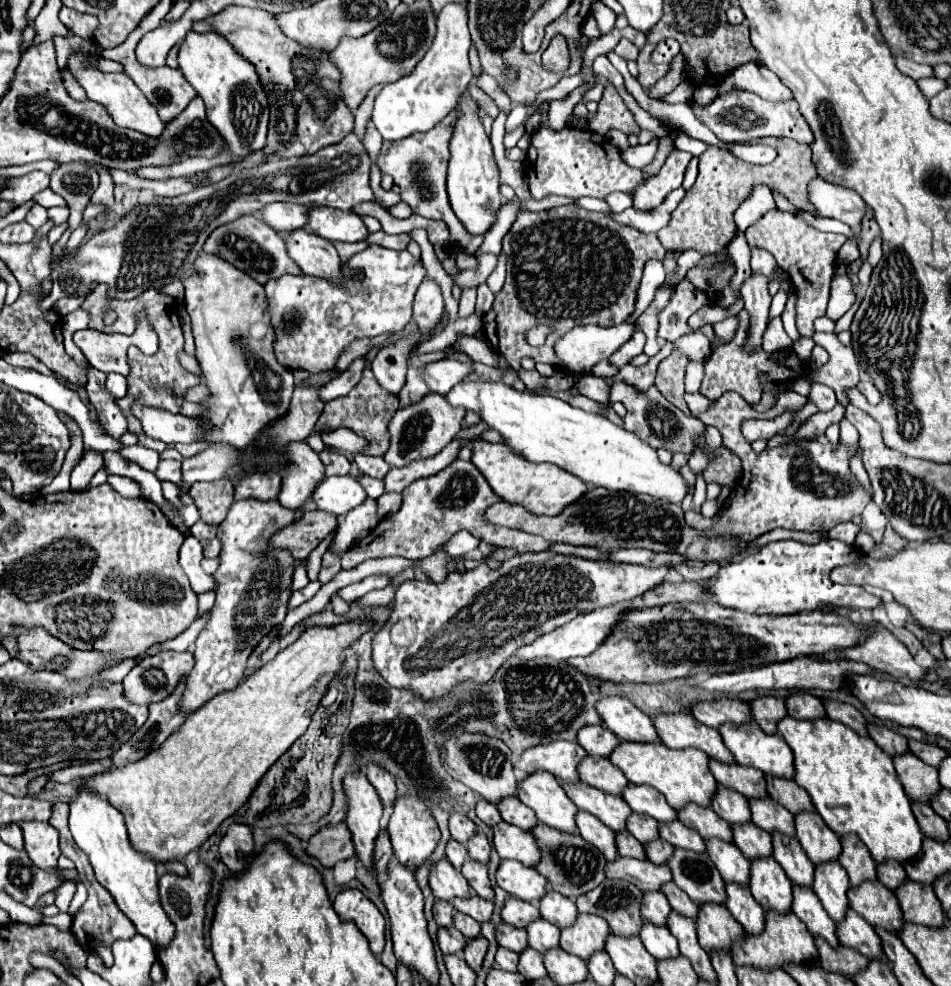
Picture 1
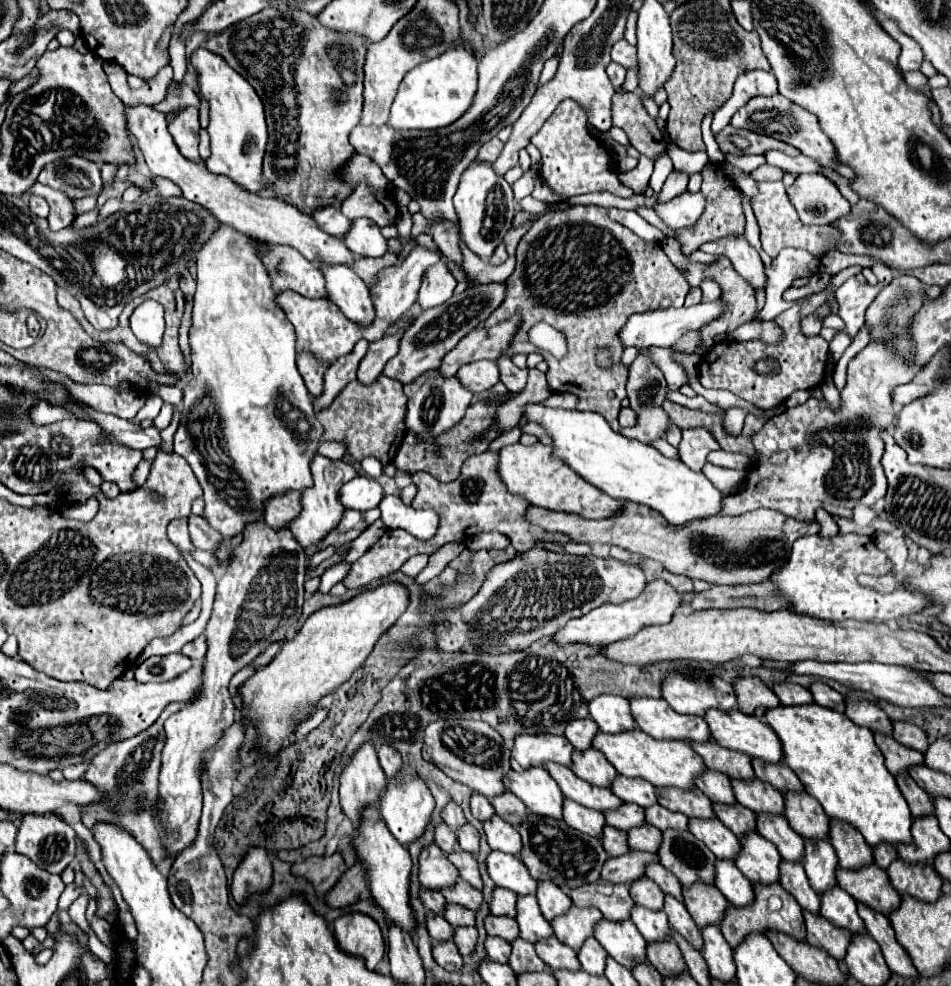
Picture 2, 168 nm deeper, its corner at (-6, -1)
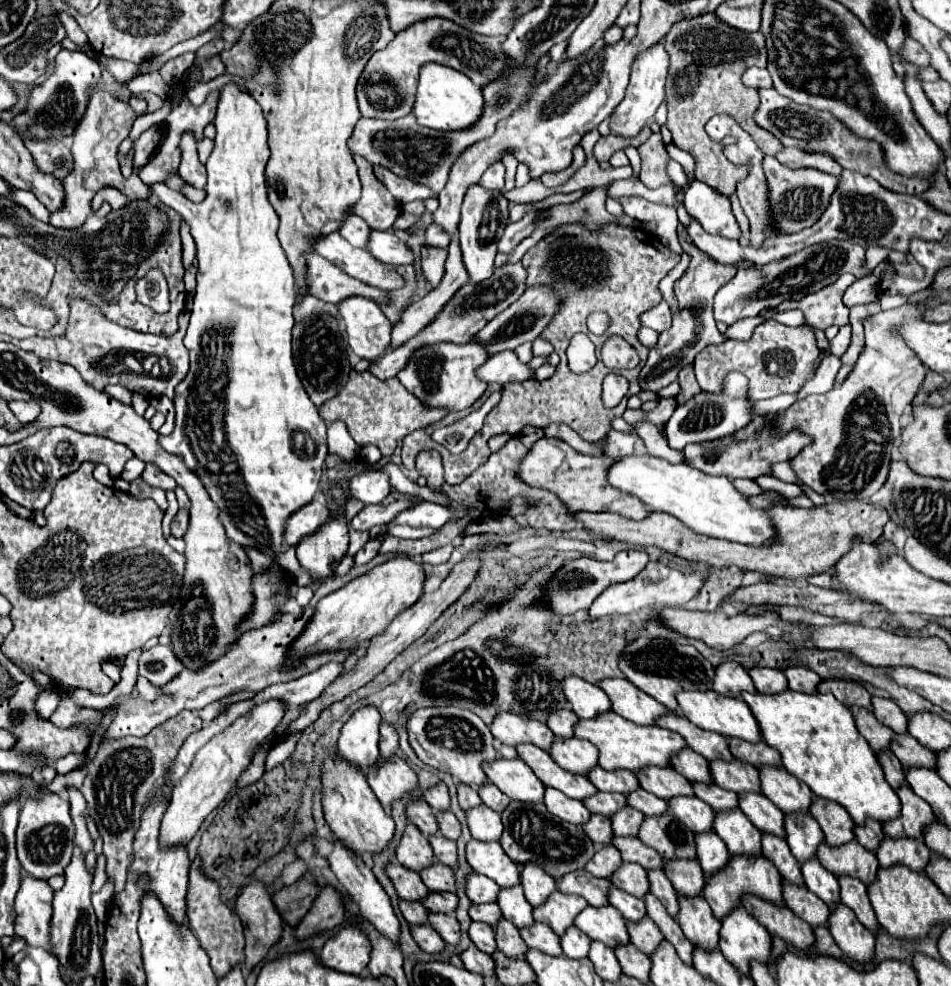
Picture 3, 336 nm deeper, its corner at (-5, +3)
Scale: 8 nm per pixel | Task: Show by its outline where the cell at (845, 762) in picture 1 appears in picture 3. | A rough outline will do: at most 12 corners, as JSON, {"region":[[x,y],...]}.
{"region":[[743,691],[763,741],[855,825],[901,803],[833,695]]}

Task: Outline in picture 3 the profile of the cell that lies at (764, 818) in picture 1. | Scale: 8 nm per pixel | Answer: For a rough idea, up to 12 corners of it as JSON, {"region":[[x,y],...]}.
{"region":[[741,759],[709,761],[713,783],[761,791],[759,771]]}

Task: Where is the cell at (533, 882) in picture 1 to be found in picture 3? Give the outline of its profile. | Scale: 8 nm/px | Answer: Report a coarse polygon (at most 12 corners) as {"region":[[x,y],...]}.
{"region":[[471,839],[467,863],[499,887],[521,883],[519,865],[497,841]]}

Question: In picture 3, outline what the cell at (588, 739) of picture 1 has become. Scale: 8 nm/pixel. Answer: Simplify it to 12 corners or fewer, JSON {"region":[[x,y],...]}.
{"region":[[569,709],[549,713],[547,727],[555,737],[573,737],[579,719]]}

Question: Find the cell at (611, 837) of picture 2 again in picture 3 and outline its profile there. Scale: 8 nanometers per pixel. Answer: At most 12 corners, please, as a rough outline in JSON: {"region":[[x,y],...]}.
{"region":[[605,815],[581,825],[593,843],[609,845],[613,831]]}

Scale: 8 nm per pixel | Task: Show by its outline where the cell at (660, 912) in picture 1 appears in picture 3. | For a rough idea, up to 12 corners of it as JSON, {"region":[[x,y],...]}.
{"region":[[623,863],[611,883],[635,897],[649,891],[645,869]]}

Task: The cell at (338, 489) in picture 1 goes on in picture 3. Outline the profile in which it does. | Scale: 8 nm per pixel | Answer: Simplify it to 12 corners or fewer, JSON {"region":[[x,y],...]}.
{"region":[[381,471],[351,479],[351,495],[365,505],[381,503],[391,493]]}

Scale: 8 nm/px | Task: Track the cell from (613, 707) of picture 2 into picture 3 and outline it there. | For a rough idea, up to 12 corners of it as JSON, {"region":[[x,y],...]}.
{"region":[[571,675],[561,681],[579,719],[609,711],[597,685]]}

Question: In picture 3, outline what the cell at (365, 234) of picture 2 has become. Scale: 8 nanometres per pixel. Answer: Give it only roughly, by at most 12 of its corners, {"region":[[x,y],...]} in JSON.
{"region":[[373,231],[369,253],[389,265],[413,265],[411,247],[391,231]]}

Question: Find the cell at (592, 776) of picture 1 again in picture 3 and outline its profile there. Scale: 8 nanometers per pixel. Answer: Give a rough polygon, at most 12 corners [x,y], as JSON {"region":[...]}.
{"region":[[577,737],[555,739],[547,753],[569,773],[587,775],[597,749]]}

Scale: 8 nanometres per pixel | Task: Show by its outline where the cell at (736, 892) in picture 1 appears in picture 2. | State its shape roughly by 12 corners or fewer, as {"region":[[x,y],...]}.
{"region":[[718,863],[716,887],[734,907],[754,903],[752,883],[734,863]]}

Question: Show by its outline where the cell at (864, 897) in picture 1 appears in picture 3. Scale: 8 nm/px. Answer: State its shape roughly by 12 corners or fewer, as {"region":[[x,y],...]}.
{"region":[[855,839],[843,847],[817,847],[817,859],[833,875],[869,885],[879,869],[875,853]]}

